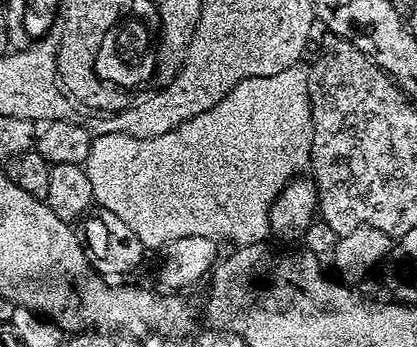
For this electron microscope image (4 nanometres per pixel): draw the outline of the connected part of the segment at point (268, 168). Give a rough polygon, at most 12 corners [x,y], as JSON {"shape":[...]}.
{"shape":[[308,72],[162,137],[96,135],[95,206],[145,249],[269,238],[311,161]]}

